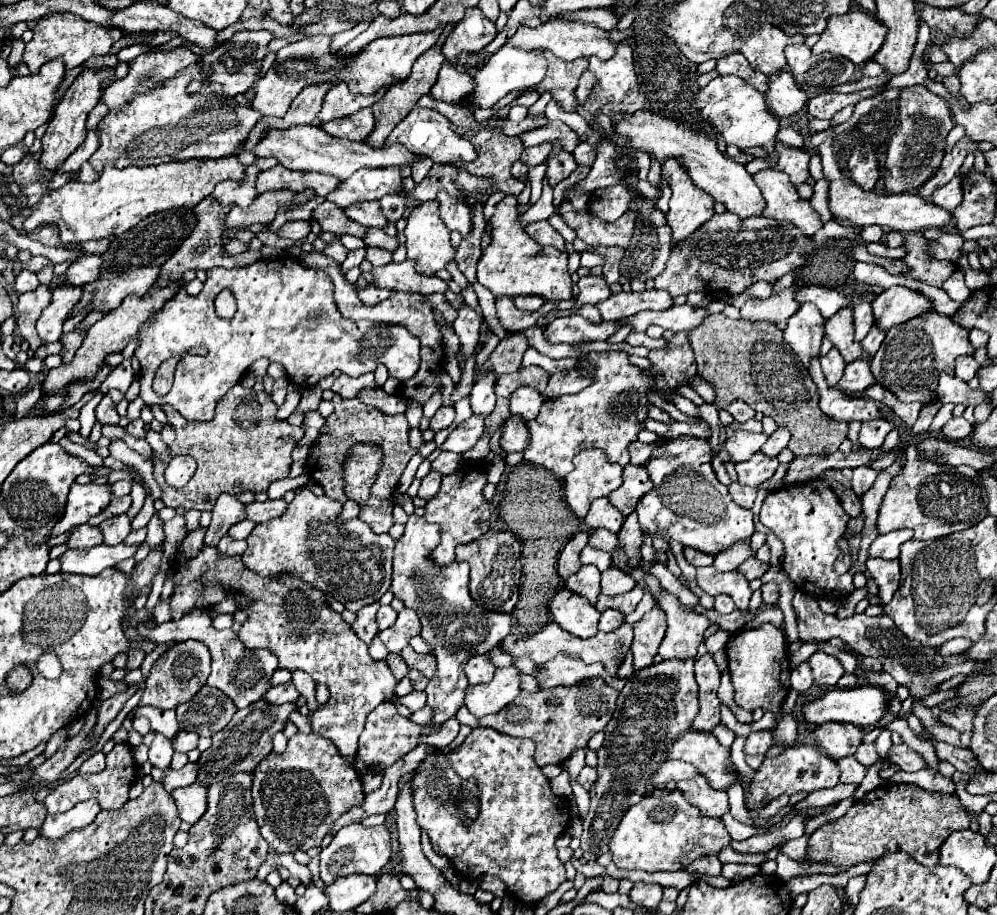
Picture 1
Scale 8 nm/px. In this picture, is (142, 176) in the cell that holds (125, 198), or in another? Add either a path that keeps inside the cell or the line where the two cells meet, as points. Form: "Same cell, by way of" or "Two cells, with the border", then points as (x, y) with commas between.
Same cell, by way of (132, 187)

